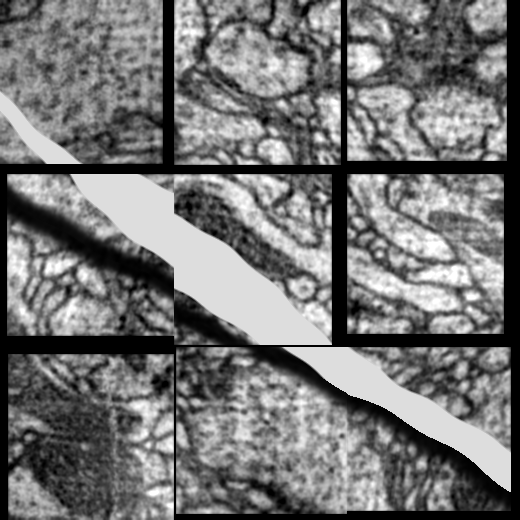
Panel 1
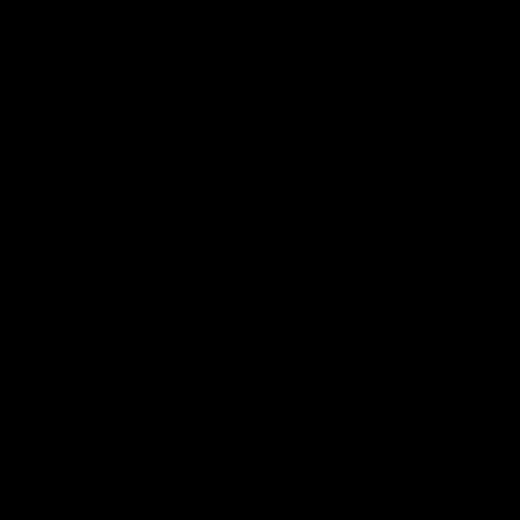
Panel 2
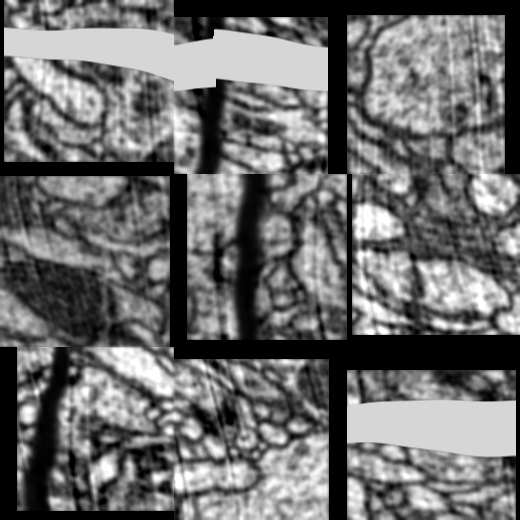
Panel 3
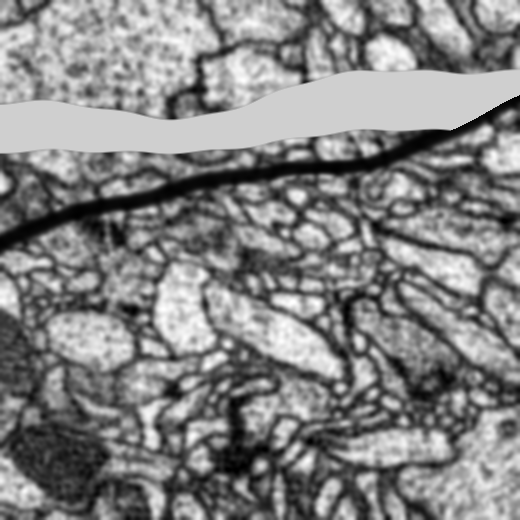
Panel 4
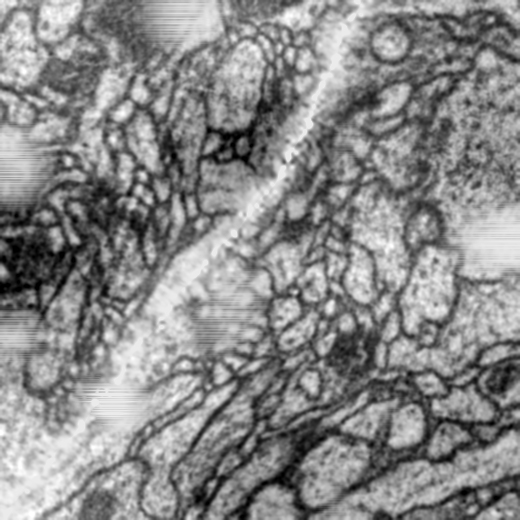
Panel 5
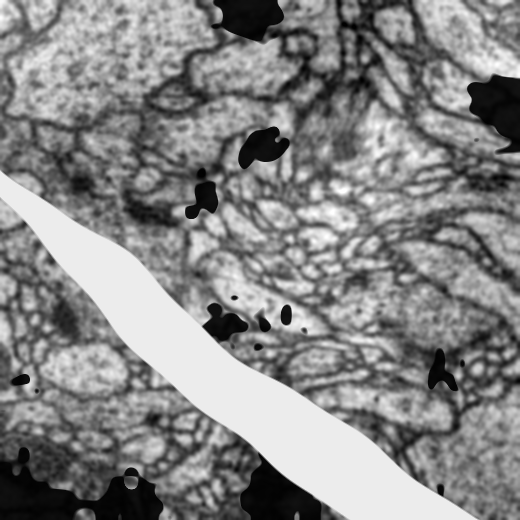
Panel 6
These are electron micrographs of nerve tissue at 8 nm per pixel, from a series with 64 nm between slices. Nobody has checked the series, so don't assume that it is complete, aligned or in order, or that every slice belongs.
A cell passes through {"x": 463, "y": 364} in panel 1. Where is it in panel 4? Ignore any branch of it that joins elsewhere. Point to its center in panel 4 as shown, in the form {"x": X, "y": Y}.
{"x": 459, "y": 399}

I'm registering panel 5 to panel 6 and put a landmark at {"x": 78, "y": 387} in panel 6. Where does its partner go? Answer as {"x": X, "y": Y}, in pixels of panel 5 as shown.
{"x": 221, "y": 73}

